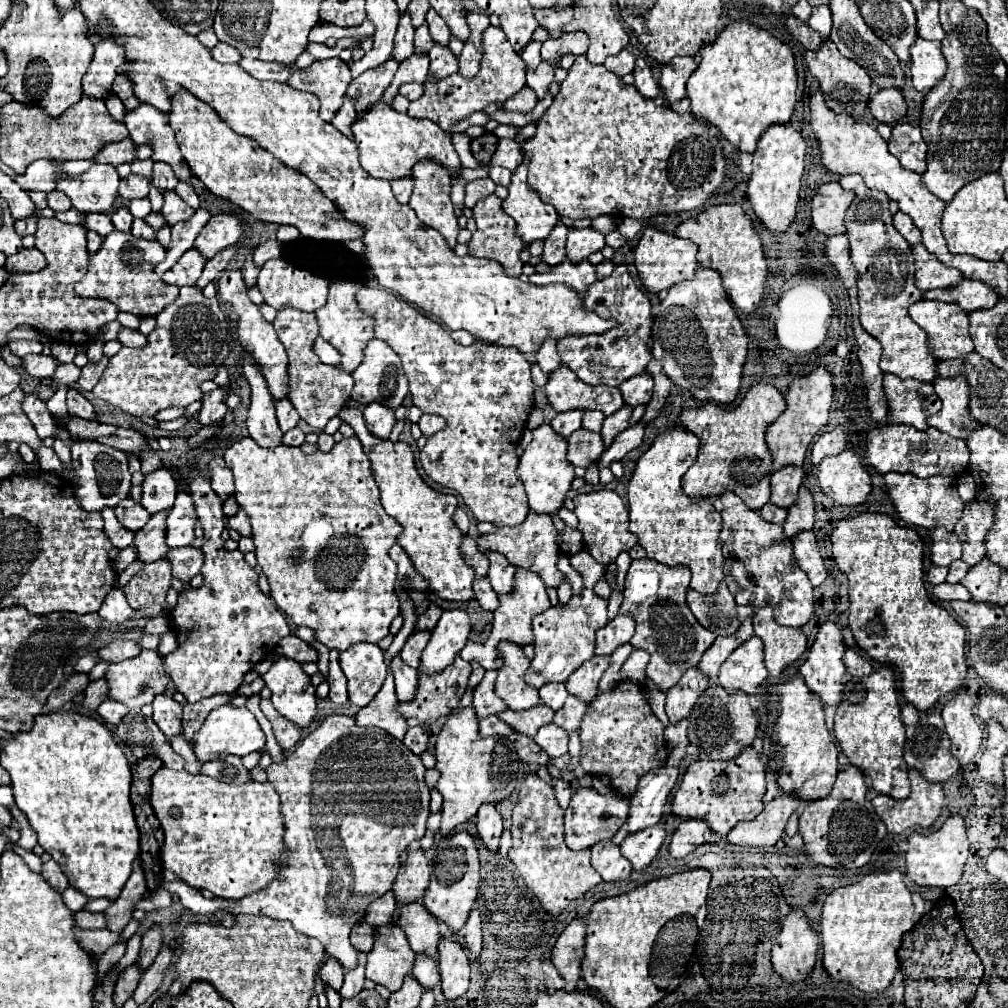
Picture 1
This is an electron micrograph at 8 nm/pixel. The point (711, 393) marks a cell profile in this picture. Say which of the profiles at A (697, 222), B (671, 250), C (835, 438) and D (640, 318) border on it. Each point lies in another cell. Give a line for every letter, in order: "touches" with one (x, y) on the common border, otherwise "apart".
A: touches (721, 284)
B: touches (682, 281)
C: apart
D: touches (651, 327)

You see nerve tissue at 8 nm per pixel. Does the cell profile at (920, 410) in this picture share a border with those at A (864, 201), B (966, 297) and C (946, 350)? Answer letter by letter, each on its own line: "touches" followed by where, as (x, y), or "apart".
A: touches (907, 378)
B: apart
C: apart

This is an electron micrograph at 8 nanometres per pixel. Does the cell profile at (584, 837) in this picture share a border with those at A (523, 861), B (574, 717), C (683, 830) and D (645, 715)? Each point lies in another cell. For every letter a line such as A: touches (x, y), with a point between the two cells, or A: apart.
A: touches (564, 836)
B: apart
C: apart
D: touches (621, 794)

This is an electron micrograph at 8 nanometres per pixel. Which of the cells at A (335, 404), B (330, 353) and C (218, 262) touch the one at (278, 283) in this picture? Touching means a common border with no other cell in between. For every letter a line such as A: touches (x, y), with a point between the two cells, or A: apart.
A: touches (295, 308)
B: apart
C: apart

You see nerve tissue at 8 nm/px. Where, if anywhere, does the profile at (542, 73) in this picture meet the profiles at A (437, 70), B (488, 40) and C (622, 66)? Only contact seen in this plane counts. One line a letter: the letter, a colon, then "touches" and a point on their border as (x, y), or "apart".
A: apart
B: touches (526, 77)
C: apart

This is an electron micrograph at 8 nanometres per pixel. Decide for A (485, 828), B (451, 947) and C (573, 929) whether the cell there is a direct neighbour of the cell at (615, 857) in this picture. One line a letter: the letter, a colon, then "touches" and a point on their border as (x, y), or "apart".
A: apart
B: apart
C: apart

